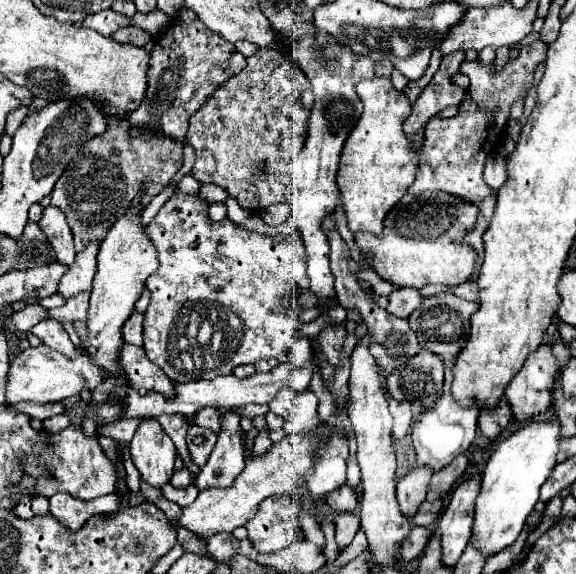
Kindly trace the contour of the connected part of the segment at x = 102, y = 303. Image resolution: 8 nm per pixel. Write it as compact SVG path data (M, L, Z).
M145 186L135 196L135 202L131 202L131 210L127 210L127 214L119 218L115 226L111 226L97 254L97 274L93 280L91 306L89 306L89 318L87 318L89 340L83 342L83 346L87 348L95 364L99 364L109 376L123 374L123 370L117 364L117 354L119 354L119 348L123 346L121 328L125 320L131 316L135 302L139 300L145 288L145 278L151 276L159 266L155 244L151 242L151 238L147 238L145 224L141 224L141 214L145 210L145 206L141 204L143 192L145 192Z

